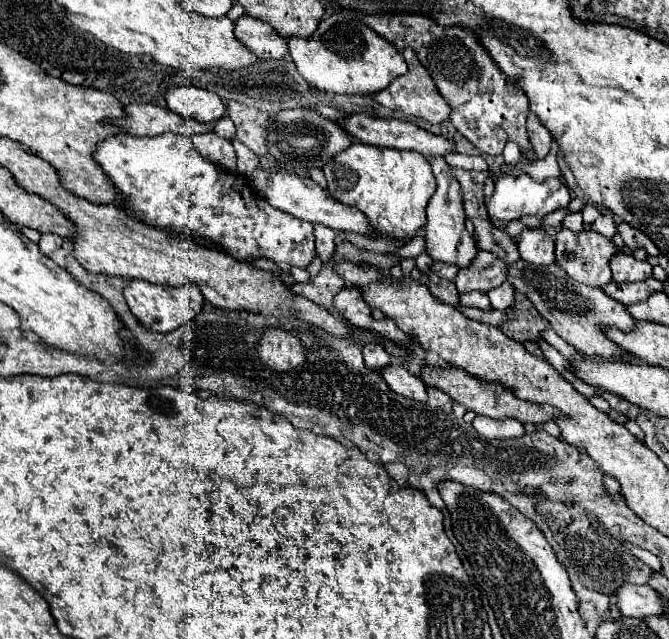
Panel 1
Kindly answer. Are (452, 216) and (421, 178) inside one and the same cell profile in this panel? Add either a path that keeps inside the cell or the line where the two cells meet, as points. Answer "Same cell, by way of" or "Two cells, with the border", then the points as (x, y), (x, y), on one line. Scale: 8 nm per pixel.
Two cells, with the border (422, 231), (427, 223), (428, 203), (437, 189), (436, 180), (428, 158)

